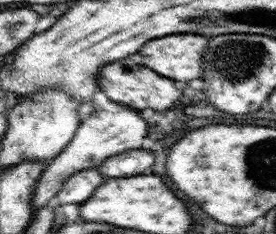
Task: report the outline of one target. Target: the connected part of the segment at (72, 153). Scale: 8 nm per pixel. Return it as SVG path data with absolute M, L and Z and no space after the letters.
M122 106L120 111L116 112L89 109L85 115L86 119L82 120L74 137L64 147L64 151L50 160L41 173L41 178L38 179L31 199L33 211L40 210L44 205L54 202L58 190L64 185L68 177L77 171L96 168L108 157L140 148L148 133L146 120L139 115L138 110L130 109L129 106Z

